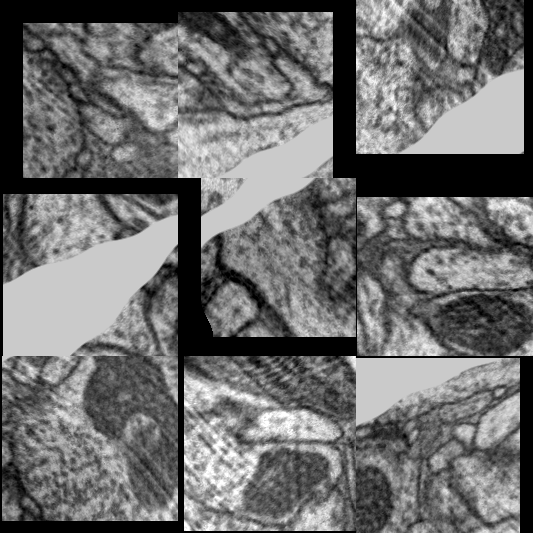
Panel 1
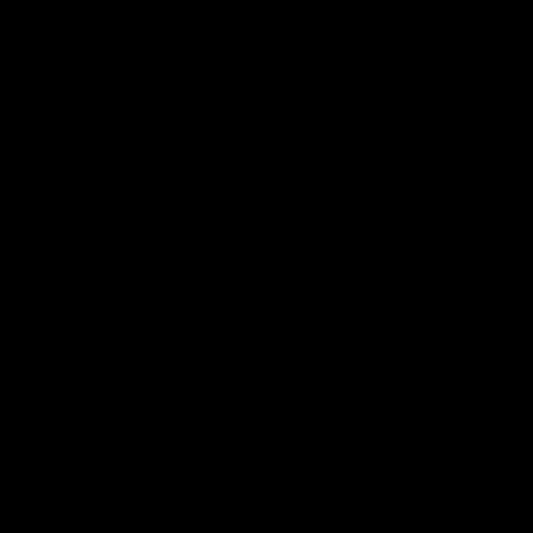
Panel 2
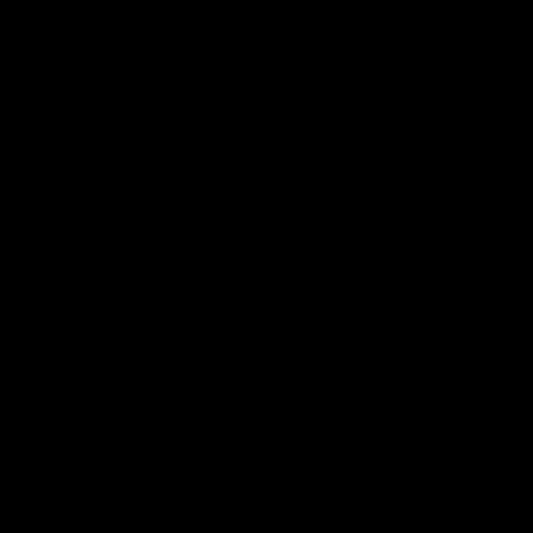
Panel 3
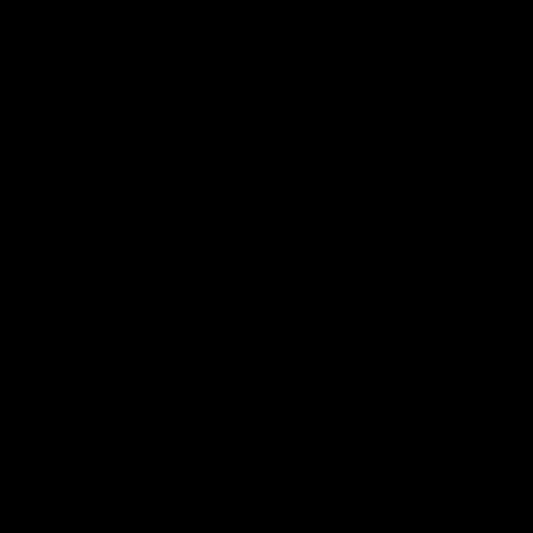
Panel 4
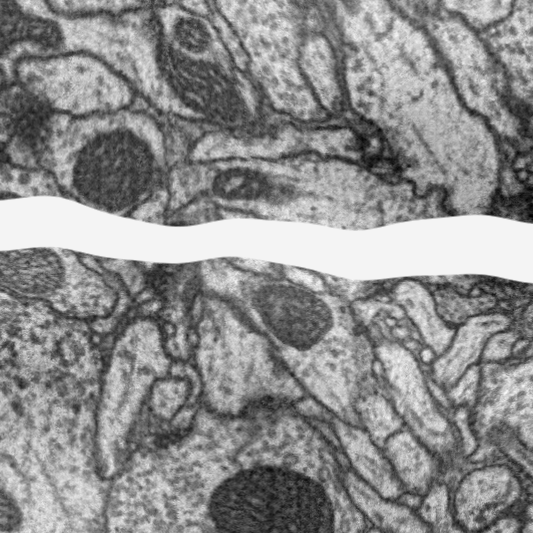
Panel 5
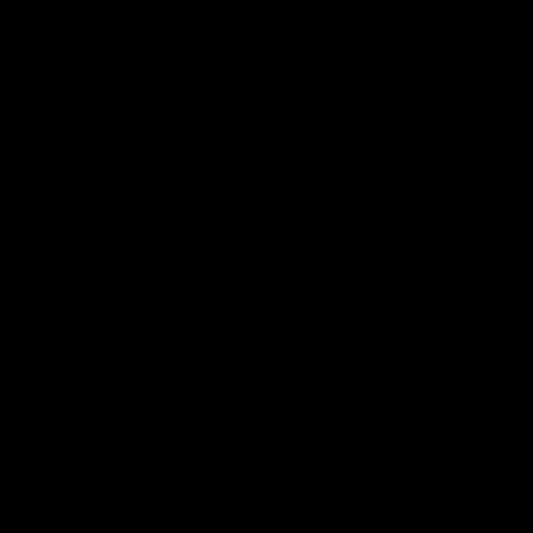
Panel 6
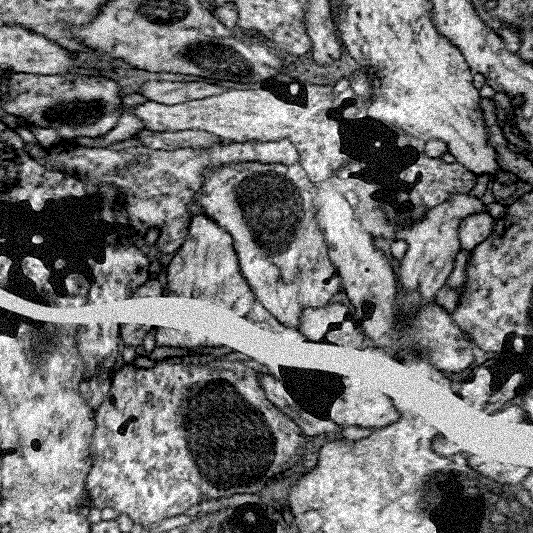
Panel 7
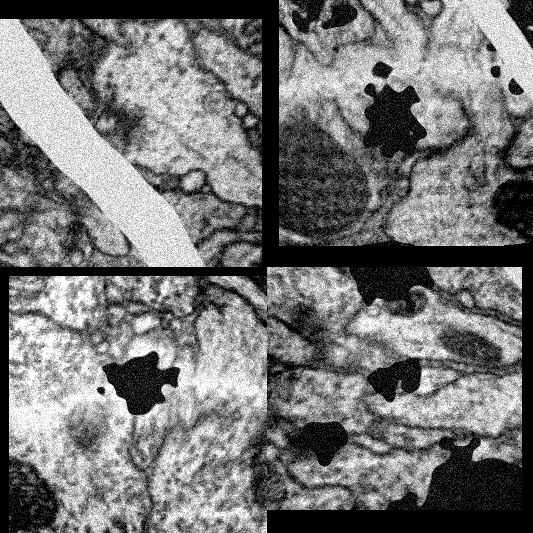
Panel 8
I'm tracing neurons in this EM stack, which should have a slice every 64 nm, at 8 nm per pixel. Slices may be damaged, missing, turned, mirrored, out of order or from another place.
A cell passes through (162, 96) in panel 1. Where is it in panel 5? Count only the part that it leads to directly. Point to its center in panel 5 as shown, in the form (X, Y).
(368, 462)

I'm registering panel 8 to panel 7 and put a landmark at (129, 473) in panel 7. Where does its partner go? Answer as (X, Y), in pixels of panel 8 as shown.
(185, 523)

